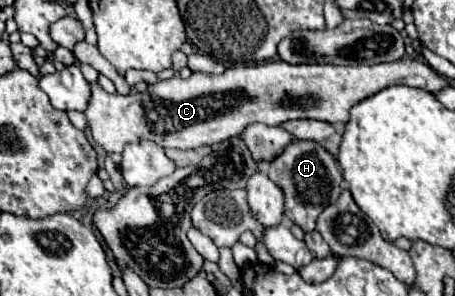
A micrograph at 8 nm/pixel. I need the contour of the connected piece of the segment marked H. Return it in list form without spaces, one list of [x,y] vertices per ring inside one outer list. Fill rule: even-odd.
[[[293,140],[277,158],[271,160],[267,174],[285,194],[285,216],[301,226],[303,232],[315,230],[315,222],[323,212],[323,206],[335,202],[341,194],[343,176],[337,158],[313,140]]]

